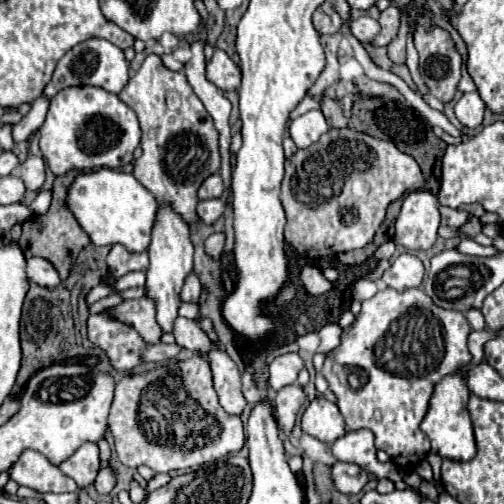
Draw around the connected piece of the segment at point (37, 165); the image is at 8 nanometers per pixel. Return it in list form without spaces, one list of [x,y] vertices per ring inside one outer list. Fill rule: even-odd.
[[[30,155],[18,167],[18,175],[24,181],[26,189],[30,189],[30,191],[38,191],[44,185],[44,171],[46,171],[46,165],[44,165],[42,157],[34,157],[34,155]]]

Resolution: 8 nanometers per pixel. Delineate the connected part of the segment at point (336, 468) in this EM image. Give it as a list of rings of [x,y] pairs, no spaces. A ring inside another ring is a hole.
[[[336,461],[332,465],[332,481],[340,493],[354,495],[368,483],[368,473],[352,463]]]

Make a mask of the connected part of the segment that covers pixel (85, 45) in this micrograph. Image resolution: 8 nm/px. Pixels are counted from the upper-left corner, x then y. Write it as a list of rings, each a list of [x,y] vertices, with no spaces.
[[[86,39],[78,45],[74,45],[56,65],[56,71],[52,75],[52,81],[44,87],[42,95],[52,99],[62,87],[70,87],[70,85],[94,85],[94,87],[102,87],[110,93],[120,93],[124,89],[124,85],[128,83],[128,61],[124,59],[124,53],[120,47],[116,47],[114,43],[106,41],[106,39]]]

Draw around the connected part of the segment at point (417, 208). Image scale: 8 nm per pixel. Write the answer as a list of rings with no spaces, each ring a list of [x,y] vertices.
[[[412,191],[402,203],[402,211],[396,219],[394,243],[406,247],[408,251],[426,251],[436,241],[436,231],[440,227],[438,199],[436,195],[422,191]]]

